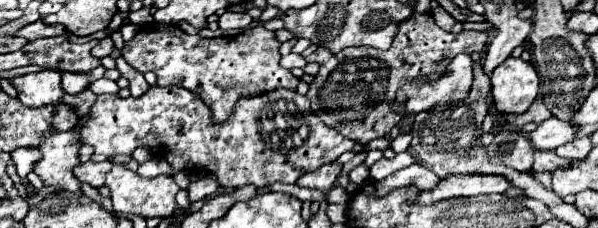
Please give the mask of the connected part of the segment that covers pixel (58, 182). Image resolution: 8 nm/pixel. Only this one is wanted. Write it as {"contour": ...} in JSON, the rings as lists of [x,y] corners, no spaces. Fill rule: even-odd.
{"contour":[[[72,130],[44,136],[36,146],[42,158],[34,164],[34,172],[44,180],[46,186],[82,196],[82,182],[72,174],[72,168],[78,164],[78,148],[80,140],[74,138]]]}

